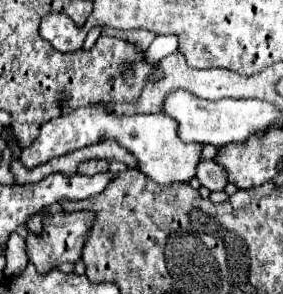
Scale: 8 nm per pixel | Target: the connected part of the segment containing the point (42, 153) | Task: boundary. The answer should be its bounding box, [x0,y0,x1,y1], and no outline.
[19,105,201,185]

